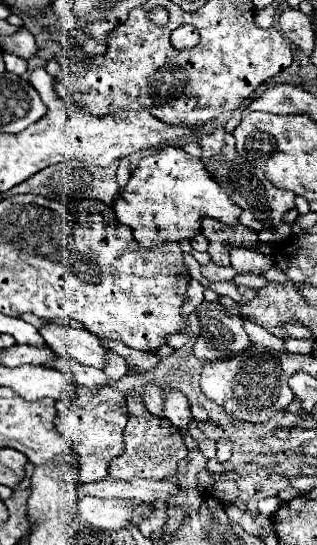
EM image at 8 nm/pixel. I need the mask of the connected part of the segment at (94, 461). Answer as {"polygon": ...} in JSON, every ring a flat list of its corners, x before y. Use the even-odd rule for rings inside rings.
{"polygon":[[77,386,75,398,71,402,59,400,56,402,55,408,57,408,57,420,55,420,57,430,71,444,69,454,62,456,64,460,62,467,69,469,81,464,79,482,105,480,109,476,109,464,117,456,121,456,125,450,125,424,129,420,129,412,127,412,123,392,119,392,113,386,101,386,95,390,89,390,85,386],[75,454,79,456,77,462,70,460]]}

